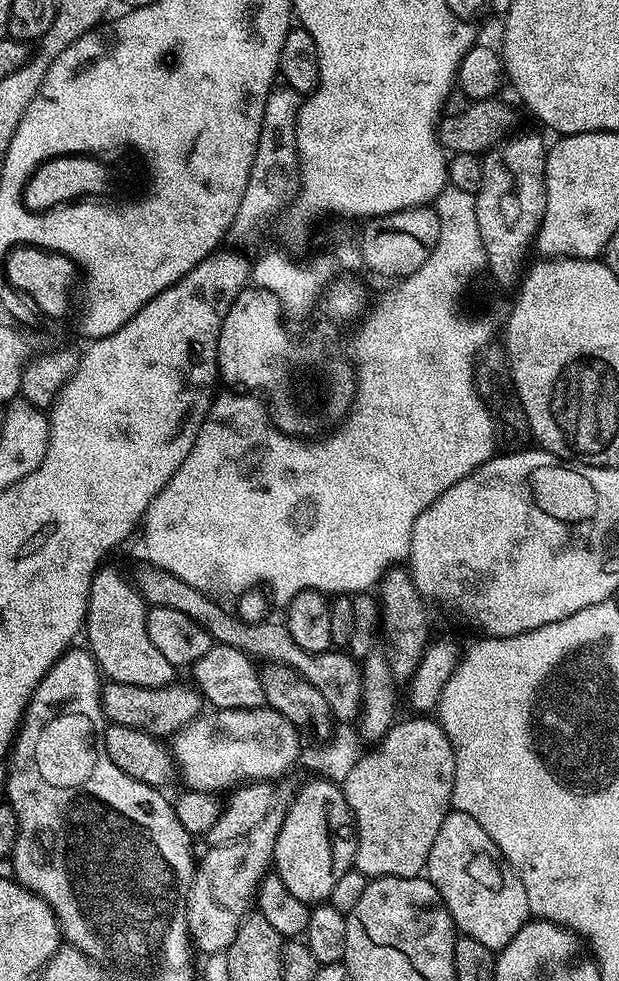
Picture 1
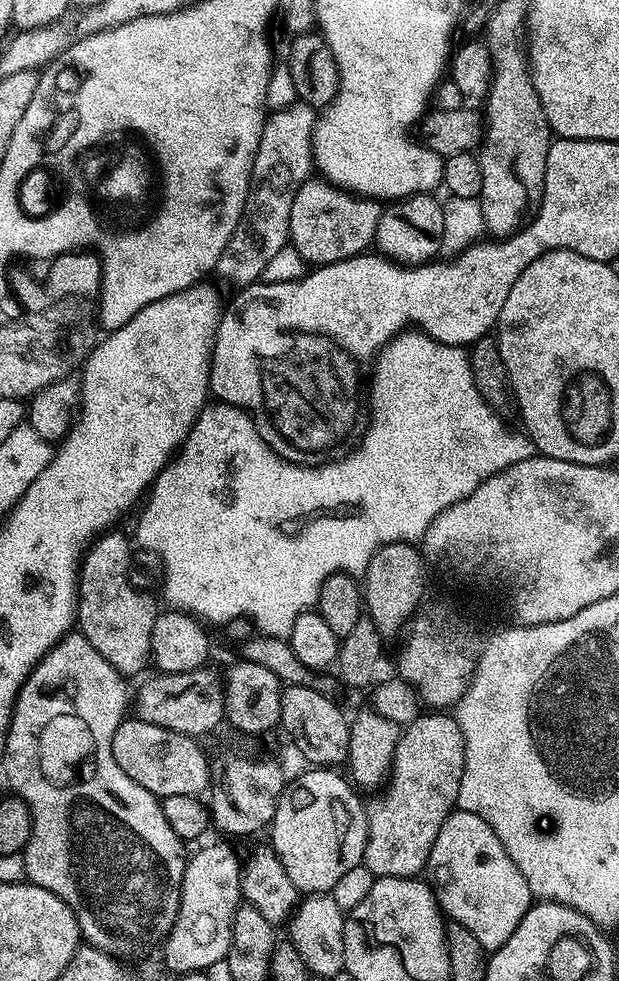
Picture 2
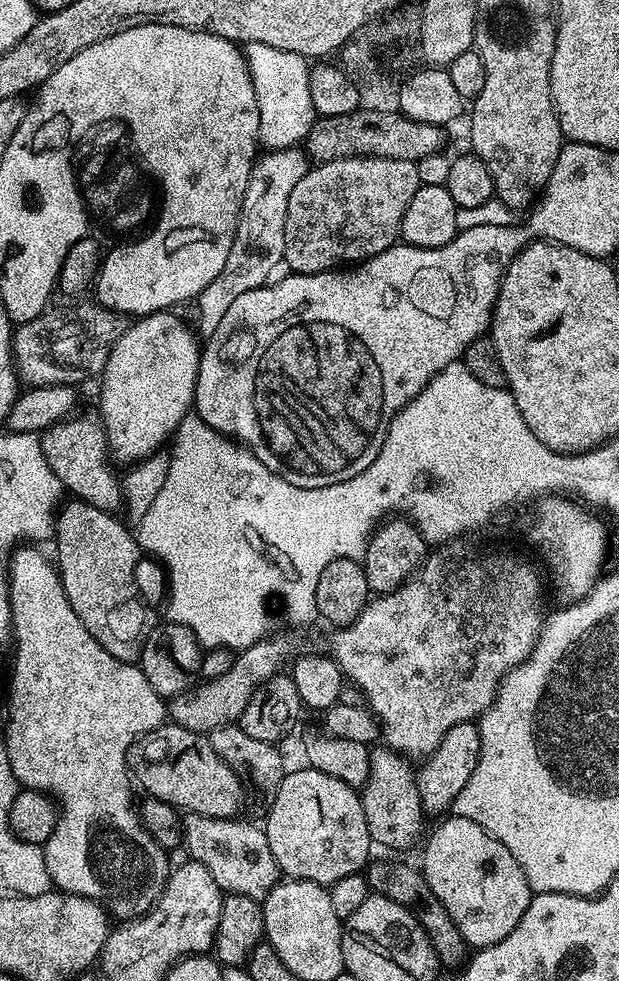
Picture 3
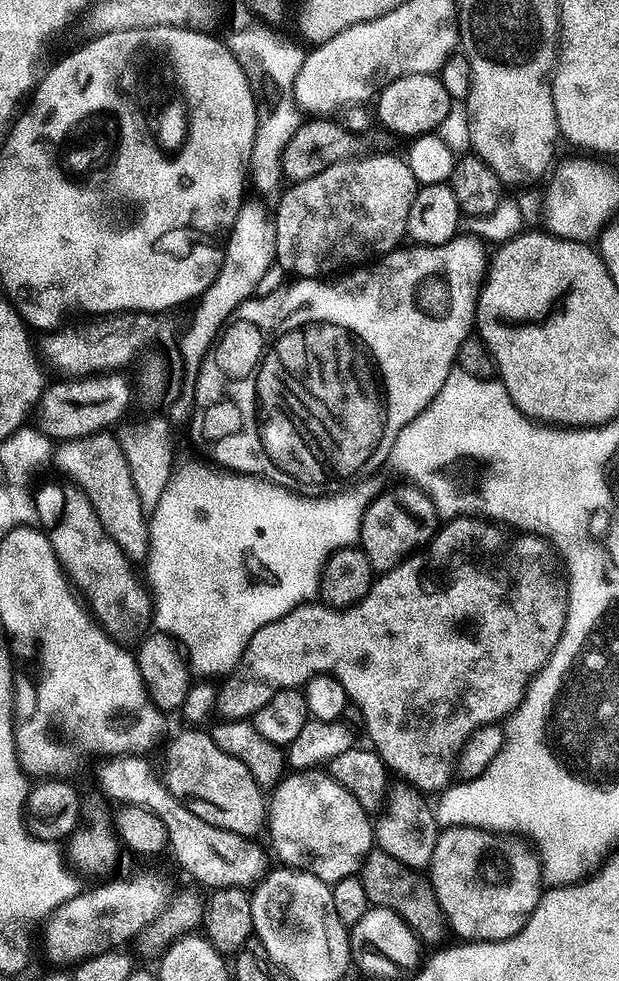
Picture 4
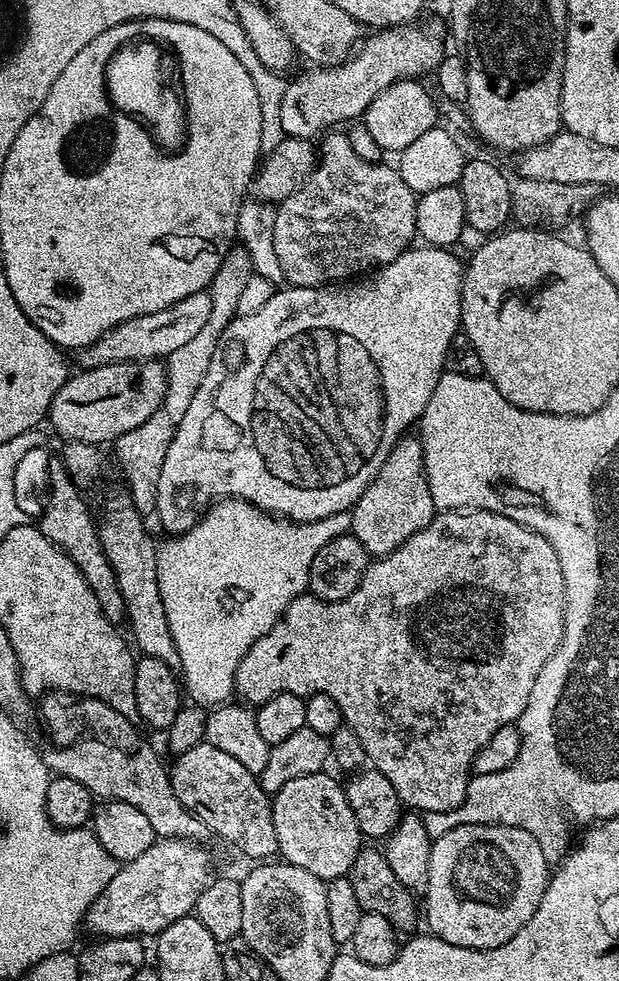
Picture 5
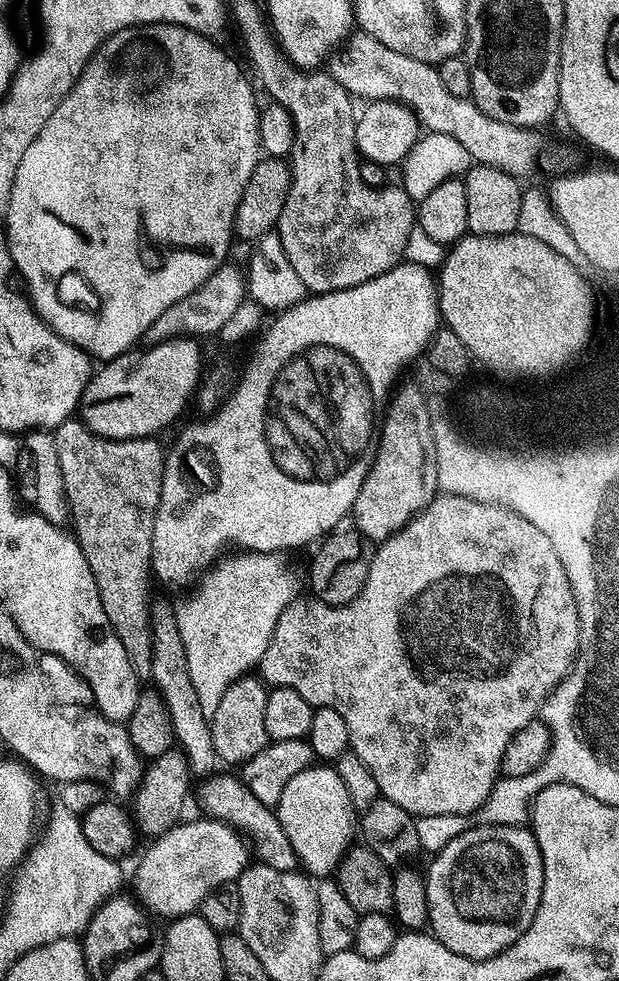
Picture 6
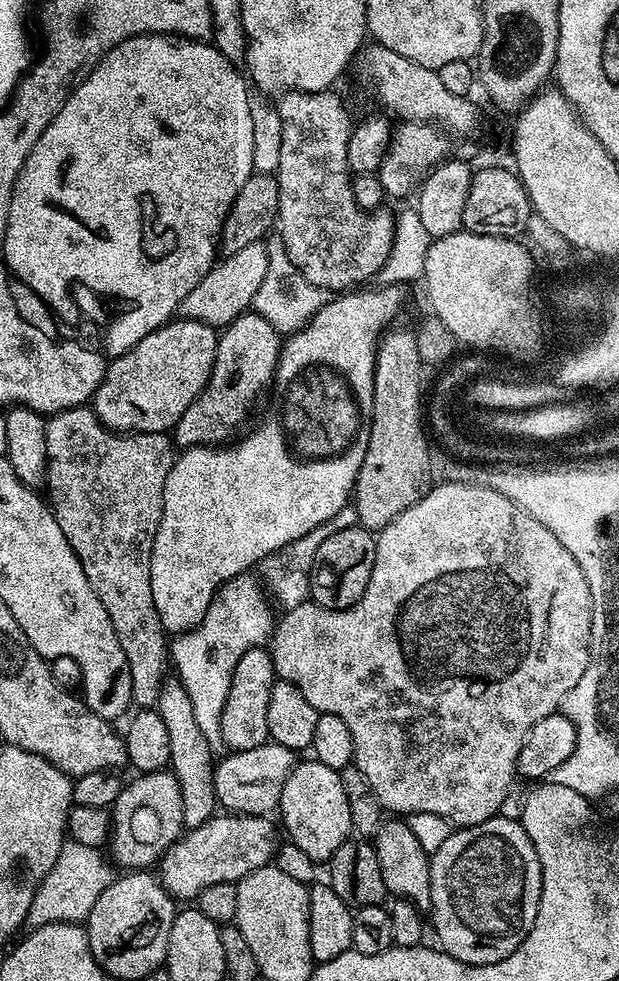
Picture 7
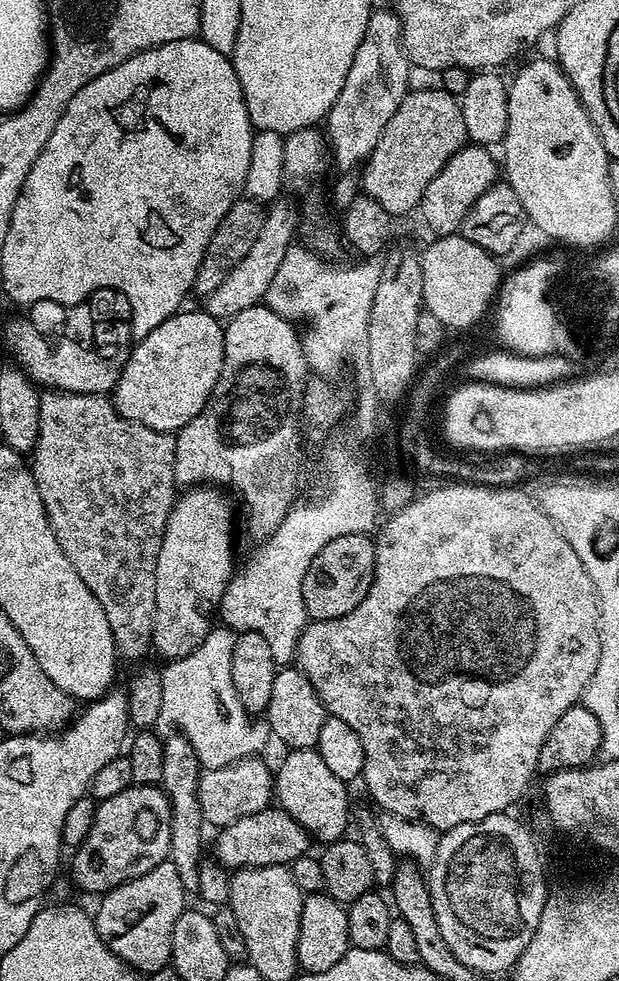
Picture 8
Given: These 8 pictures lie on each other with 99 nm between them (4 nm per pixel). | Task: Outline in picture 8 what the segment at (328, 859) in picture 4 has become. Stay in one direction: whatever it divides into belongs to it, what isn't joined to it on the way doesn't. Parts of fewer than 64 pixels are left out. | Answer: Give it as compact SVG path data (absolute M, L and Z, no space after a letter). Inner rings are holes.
M294 748L287 755L288 757L281 762L280 769L277 767L274 772L274 796L279 807L286 809L290 818L294 818L294 822L298 822L298 826L307 830L313 841L321 840L321 845L327 846L336 840L345 839L347 832L344 831L347 830L348 824L350 828L349 785L345 781L334 778L334 773L328 769L326 762L322 762L322 758L317 754L315 748Z

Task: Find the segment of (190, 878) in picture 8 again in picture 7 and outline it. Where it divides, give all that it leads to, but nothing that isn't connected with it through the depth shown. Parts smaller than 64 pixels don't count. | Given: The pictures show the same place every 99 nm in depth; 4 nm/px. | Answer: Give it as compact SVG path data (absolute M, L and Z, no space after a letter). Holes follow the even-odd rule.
M165 679L155 711L159 712L162 722L166 722L166 730L170 737L170 771L178 780L182 794L183 827L197 828L218 812L214 790L213 745L208 744L202 730L198 730L198 721L194 718L194 706L191 705L190 696L180 685L179 679Z

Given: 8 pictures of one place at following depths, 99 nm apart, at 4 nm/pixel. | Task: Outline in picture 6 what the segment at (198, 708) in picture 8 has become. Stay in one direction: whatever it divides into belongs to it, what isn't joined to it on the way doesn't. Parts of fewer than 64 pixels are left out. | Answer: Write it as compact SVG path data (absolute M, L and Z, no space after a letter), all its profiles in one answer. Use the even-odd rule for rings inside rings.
M284 552L237 553L213 563L199 577L200 585L181 604L175 605L178 630L186 646L186 666L190 666L190 682L198 690L202 714L210 718L230 685L259 665L282 610L301 595L300 580L288 565Z

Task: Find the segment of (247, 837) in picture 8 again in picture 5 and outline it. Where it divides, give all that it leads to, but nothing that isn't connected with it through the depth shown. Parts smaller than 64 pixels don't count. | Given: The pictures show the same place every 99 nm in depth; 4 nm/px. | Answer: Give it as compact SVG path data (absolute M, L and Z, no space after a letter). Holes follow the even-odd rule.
M160 838L146 854L121 863L118 874L110 878L106 890L88 907L87 927L89 924L100 938L145 938L189 915L195 909L198 894L202 894L213 875L212 860L204 847L195 840Z

